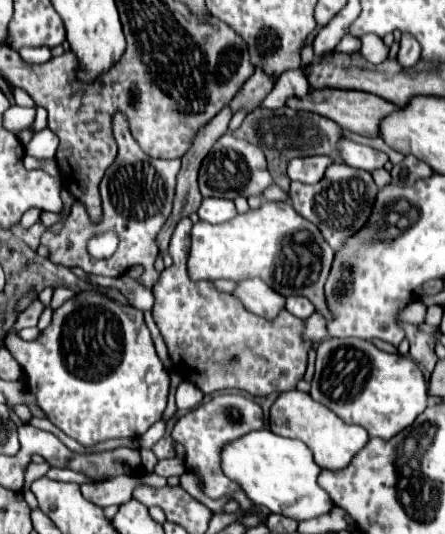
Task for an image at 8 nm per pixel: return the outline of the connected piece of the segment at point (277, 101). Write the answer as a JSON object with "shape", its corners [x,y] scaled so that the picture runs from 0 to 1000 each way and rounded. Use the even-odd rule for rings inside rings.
{"shape":[[[645,131],[627,142],[618,165],[587,191],[587,202],[636,202],[649,184],[658,180],[681,184],[690,176],[694,176],[694,154],[685,139],[676,131]]]}

